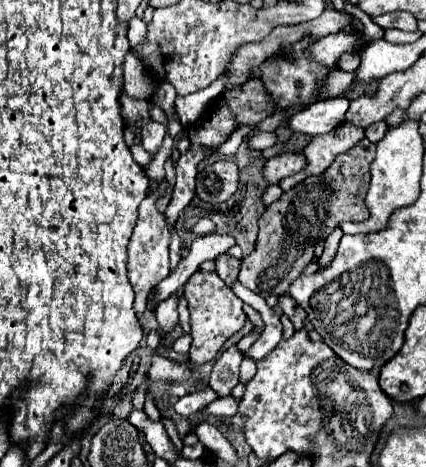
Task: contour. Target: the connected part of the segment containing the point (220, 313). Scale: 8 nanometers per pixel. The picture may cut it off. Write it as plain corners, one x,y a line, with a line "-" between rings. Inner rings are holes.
196,270
184,284
184,296
190,308
190,324
192,324
192,346
190,346
190,360
196,364
212,362
224,342
232,338
242,326
246,324
246,314
242,310
242,302
232,294
232,290
216,276
216,272
202,272

